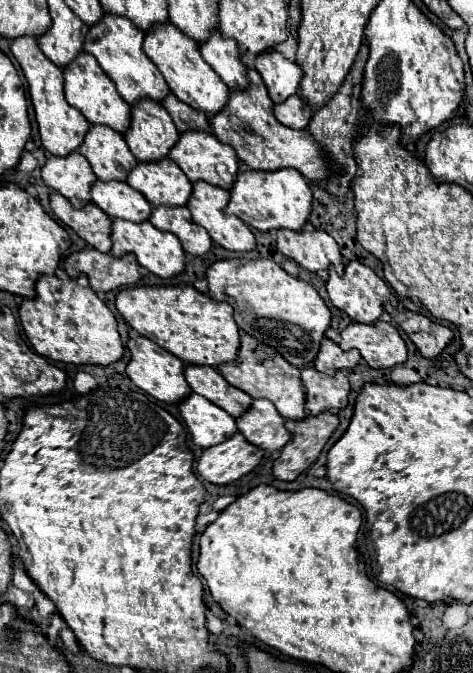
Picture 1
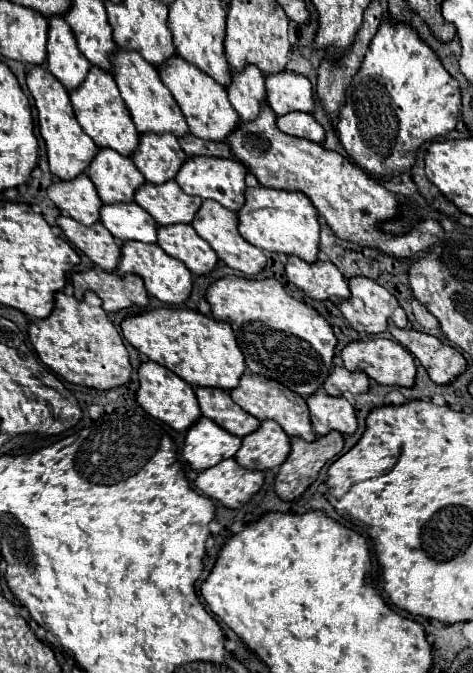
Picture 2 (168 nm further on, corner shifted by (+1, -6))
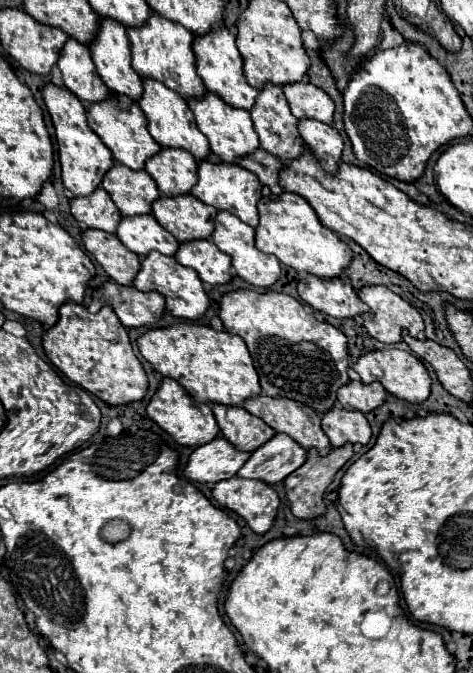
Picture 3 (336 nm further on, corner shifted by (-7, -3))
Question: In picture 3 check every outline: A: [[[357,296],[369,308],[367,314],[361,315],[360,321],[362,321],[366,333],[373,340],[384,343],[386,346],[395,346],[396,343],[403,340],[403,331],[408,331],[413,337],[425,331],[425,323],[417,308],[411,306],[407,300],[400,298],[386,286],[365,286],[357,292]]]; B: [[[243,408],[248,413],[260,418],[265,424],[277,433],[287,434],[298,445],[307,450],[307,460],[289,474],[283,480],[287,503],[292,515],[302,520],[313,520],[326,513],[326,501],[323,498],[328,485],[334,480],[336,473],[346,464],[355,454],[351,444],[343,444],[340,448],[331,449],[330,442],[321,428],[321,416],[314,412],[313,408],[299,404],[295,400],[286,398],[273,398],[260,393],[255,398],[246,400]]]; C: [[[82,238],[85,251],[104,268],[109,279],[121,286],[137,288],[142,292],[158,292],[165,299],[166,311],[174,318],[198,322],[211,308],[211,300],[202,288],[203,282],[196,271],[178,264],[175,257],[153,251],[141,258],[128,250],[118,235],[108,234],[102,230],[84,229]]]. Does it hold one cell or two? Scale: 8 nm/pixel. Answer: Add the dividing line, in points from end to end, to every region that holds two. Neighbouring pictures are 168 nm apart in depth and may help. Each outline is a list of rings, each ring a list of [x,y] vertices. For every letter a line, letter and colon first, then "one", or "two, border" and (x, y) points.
A: one
B: two, border (331, 449), (323, 456), (314, 448), (307, 451)
C: two, border (142, 258), (137, 274), (132, 282), (133, 286)

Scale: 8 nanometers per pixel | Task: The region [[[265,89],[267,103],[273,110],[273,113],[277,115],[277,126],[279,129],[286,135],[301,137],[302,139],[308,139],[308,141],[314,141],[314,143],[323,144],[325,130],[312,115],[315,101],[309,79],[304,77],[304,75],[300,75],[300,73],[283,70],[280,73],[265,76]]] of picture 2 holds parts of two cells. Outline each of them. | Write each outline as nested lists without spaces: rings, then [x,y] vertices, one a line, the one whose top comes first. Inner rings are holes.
[[[283,70],[265,76],[267,103],[277,116],[291,111],[312,114],[315,106],[311,81],[293,71]]]
[[[291,111],[286,115],[277,116],[277,126],[286,135],[301,137],[314,141],[314,143],[323,144],[325,130],[314,119],[312,114],[306,114],[302,111]]]

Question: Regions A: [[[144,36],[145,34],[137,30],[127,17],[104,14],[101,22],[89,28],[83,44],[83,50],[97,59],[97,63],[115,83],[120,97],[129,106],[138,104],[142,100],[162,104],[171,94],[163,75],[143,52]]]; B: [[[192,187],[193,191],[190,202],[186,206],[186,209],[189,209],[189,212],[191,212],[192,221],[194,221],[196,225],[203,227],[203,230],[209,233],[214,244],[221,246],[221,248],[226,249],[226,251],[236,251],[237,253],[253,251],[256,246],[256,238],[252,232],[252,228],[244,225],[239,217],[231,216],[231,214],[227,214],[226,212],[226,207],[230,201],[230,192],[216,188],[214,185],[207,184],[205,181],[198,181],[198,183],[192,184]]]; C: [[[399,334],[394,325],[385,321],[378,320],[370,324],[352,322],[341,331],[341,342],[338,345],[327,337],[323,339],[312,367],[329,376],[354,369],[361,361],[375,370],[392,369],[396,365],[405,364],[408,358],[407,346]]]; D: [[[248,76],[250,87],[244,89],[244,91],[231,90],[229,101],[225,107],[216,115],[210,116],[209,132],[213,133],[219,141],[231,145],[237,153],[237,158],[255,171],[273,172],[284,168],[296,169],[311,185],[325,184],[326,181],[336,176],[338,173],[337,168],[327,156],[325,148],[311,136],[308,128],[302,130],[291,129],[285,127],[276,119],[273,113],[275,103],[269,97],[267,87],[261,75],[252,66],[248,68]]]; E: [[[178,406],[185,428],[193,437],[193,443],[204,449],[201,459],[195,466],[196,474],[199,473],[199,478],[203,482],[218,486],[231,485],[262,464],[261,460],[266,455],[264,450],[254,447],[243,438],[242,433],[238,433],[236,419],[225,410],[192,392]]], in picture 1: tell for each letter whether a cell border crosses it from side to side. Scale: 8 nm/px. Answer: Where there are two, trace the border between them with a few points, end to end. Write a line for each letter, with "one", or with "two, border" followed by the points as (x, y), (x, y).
A: one
B: one
C: two, border (339, 344), (344, 350), (354, 348), (362, 360)
D: one
E: two, border (237, 432), (225, 440), (204, 449)

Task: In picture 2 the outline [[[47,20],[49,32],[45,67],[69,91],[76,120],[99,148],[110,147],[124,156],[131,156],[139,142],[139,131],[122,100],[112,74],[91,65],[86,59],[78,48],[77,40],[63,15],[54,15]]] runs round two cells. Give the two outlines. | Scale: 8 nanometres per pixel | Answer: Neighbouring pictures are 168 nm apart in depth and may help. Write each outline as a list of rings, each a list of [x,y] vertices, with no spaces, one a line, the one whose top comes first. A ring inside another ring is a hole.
[[[63,15],[47,18],[49,25],[45,67],[69,92],[85,82],[91,63],[78,48]]]
[[[91,65],[85,82],[82,82],[77,90],[69,92],[69,96],[76,120],[96,146],[99,148],[110,147],[124,156],[132,155],[139,142],[139,131],[122,100],[112,74],[105,69]]]

